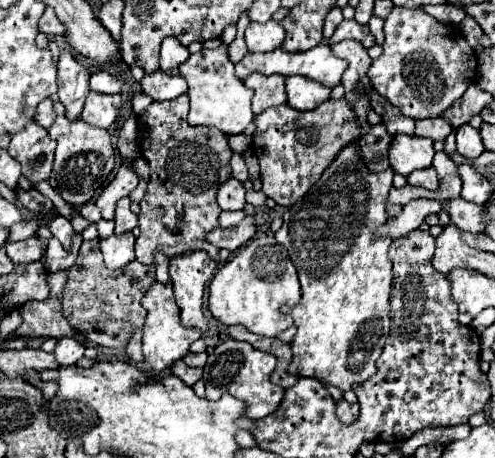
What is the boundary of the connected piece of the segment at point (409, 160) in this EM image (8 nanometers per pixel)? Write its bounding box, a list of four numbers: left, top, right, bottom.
[390,135,434,175]

